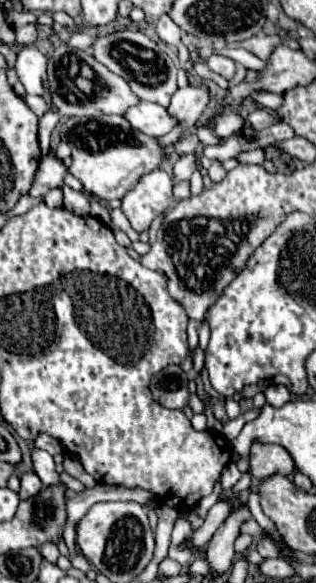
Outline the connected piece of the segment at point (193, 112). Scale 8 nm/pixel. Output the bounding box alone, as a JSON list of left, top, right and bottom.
[158,85,210,147]

